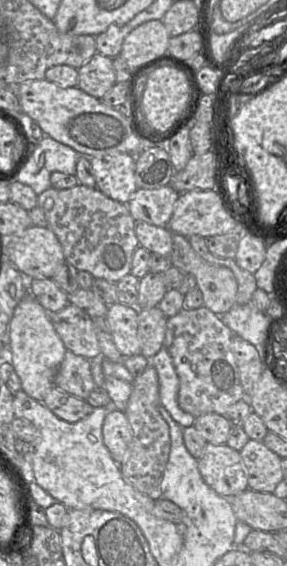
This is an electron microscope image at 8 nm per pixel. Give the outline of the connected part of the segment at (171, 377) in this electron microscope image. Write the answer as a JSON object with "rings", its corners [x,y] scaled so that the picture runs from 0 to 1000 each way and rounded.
{"rings":[[[568,611],[526,634],[554,673],[561,716],[634,756],[676,751],[679,737],[638,726],[620,714],[624,668],[582,617]]]}

